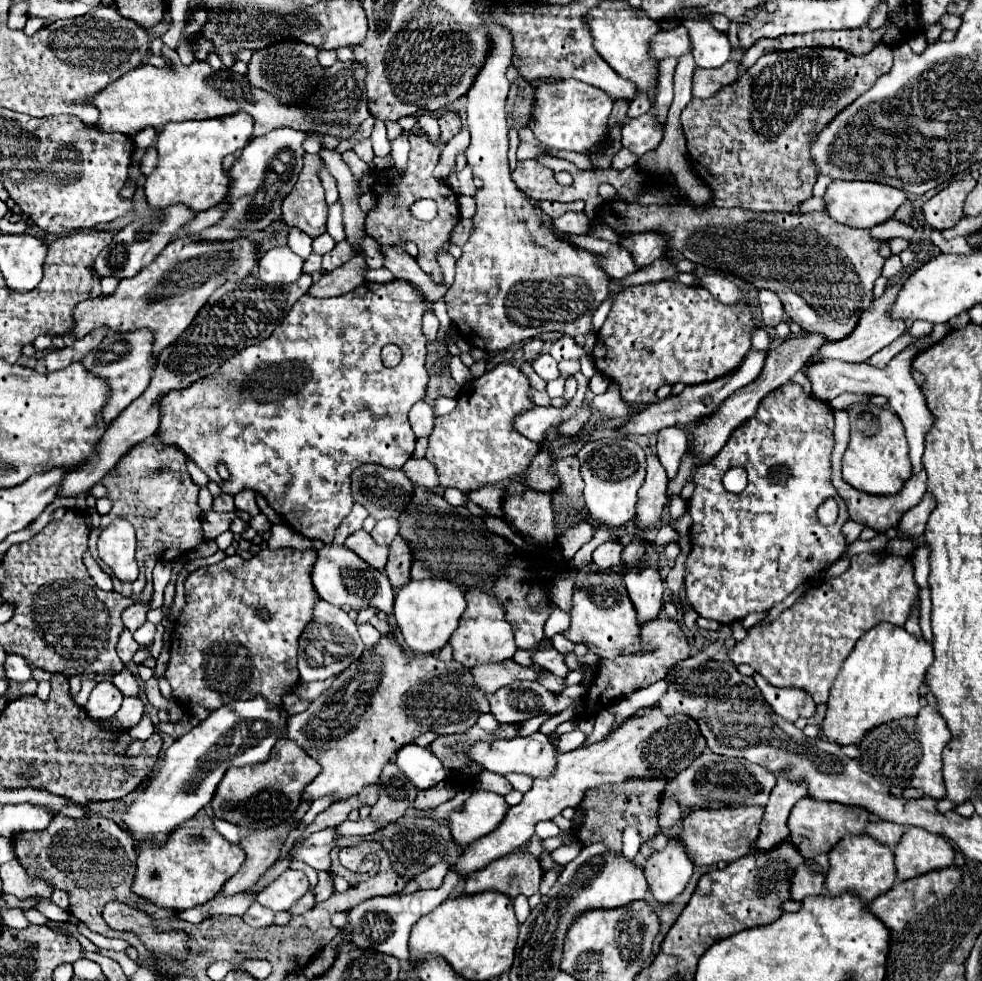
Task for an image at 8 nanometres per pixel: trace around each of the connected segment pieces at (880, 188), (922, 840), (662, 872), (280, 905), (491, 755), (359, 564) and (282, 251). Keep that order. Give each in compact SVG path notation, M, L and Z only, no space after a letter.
M832 181L824 195L826 213L834 221L862 229L872 229L874 225L888 221L904 201L906 201L906 193L872 181Z
M910 827L894 847L898 881L908 881L930 871L954 865L956 847L950 839L920 827Z
M670 841L662 851L654 851L644 863L644 877L652 897L660 905L674 901L674 897L682 893L688 879L692 877L692 869L694 865L674 841Z
M286 869L276 881L262 889L256 901L272 911L288 911L310 889L304 871Z
M532 733L528 737L514 737L514 739L502 739L502 741L494 741L494 743L476 743L470 747L454 747L458 751L466 751L476 763L480 763L484 769L498 773L498 775L506 775L506 773L524 773L530 775L534 779L550 779L556 771L556 757L558 751L554 747L554 743L538 733Z
M330 543L318 551L318 559L314 563L312 579L314 579L314 587L316 587L318 595L332 605L338 605L338 607L350 605L356 611L374 607L386 615L392 615L394 591L392 591L388 577L382 571L364 563L358 555L354 555L354 551L346 549L344 545Z
M272 247L258 261L258 277L266 285L294 283L302 275L302 259L288 247Z

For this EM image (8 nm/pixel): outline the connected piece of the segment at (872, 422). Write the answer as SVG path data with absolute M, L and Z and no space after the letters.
M858 403L848 409L850 415L850 445L842 459L842 477L852 487L872 495L894 495L910 479L908 439L898 415L888 409L870 409Z

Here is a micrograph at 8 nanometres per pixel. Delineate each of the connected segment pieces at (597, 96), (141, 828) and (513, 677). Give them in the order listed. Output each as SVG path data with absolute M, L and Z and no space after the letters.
M578 79L542 83L534 91L534 123L530 129L544 145L590 155L606 139L606 123L612 105L614 101L606 91L600 91L598 87L586 85Z
M256 695L254 699L234 701L218 711L212 711L200 725L176 739L166 751L162 769L122 817L138 845L146 839L156 843L166 841L170 831L210 803L226 769L232 765L252 765L266 761L274 743L280 737L286 737L286 727L286 709L282 705L270 705L262 695Z
M508 659L502 663L494 663L494 665L478 665L468 669L472 679L474 679L474 687L478 691L482 691L484 695L492 695L494 691L498 691L504 685L510 685L514 681L534 681L540 665L532 665L532 667L522 667L516 661Z

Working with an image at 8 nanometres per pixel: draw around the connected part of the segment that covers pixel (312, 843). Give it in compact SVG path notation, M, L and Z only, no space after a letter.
M322 829L320 833L312 833L310 837L292 845L292 849L290 849L292 861L304 861L306 865L310 865L316 871L330 871L330 849L334 847L334 839L336 839L336 833L332 829Z

